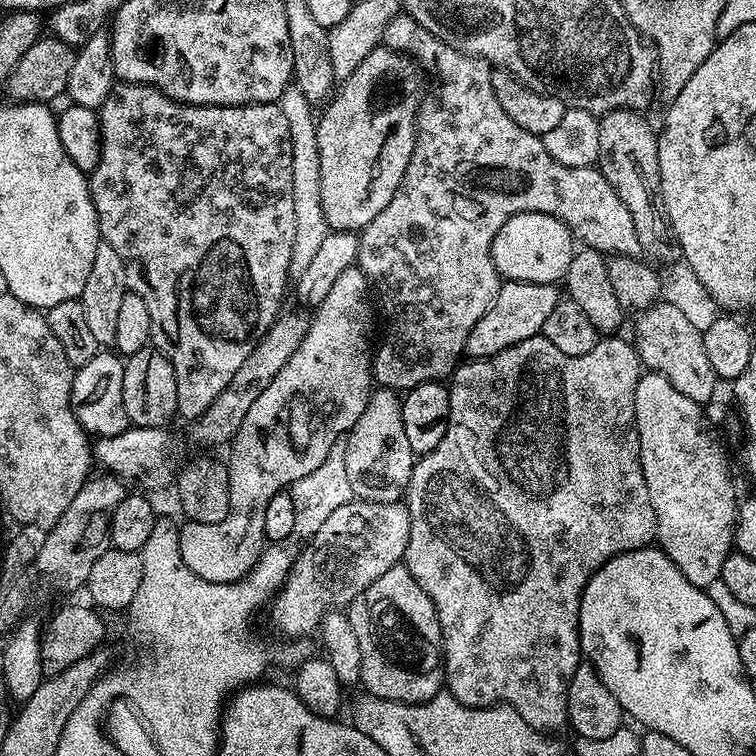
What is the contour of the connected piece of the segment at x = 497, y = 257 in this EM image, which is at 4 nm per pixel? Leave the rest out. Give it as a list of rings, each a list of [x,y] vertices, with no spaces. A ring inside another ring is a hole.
[[[526,210],[512,215],[491,244],[492,261],[500,276],[510,282],[556,284],[567,275],[576,253],[572,232],[555,213]]]

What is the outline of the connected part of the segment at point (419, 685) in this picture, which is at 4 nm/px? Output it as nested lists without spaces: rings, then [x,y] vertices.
[[[399,563],[386,570],[386,574],[382,574],[382,578],[374,581],[357,600],[352,601],[346,611],[350,626],[354,626],[354,638],[358,638],[358,654],[362,656],[360,684],[367,695],[399,704],[427,704],[441,691],[444,674],[440,623],[435,608],[408,567]]]

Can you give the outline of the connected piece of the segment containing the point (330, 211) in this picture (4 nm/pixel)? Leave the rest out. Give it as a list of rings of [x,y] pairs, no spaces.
[[[383,46],[376,48],[362,58],[354,74],[343,79],[338,95],[327,105],[324,117],[319,117],[316,137],[320,155],[320,197],[329,229],[338,232],[367,229],[368,223],[382,214],[396,197],[418,148],[416,111],[424,100],[423,71],[425,69],[406,52],[395,52]]]

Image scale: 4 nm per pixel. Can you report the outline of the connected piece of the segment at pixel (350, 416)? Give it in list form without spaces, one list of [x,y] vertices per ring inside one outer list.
[[[353,266],[342,270],[338,282],[334,282],[334,286],[330,286],[330,294],[326,294],[326,298],[321,304],[315,305],[316,317],[311,317],[308,332],[298,346],[298,350],[294,350],[290,362],[286,362],[286,366],[282,366],[282,370],[278,372],[274,382],[270,382],[270,386],[266,390],[262,390],[262,394],[258,394],[254,406],[250,406],[246,418],[242,418],[242,426],[238,430],[238,434],[231,441],[232,453],[229,454],[228,461],[226,461],[228,485],[230,486],[230,510],[226,514],[226,518],[218,523],[194,523],[188,520],[184,522],[184,526],[182,524],[179,527],[179,549],[182,550],[183,561],[207,581],[231,584],[248,575],[249,570],[255,566],[266,546],[266,502],[270,502],[270,498],[274,498],[274,494],[291,489],[302,478],[314,474],[314,470],[318,470],[318,466],[322,466],[322,462],[326,462],[326,454],[330,454],[330,450],[341,437],[351,432],[352,427],[358,422],[362,410],[366,410],[369,395],[374,388],[374,348],[373,345],[368,345],[368,335],[372,332],[372,300],[368,297],[368,288],[370,292],[370,280],[363,267]]]

